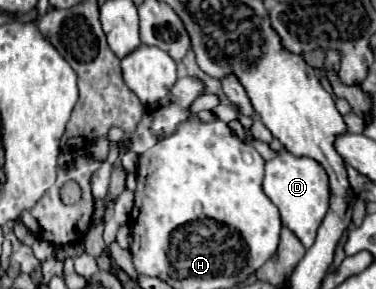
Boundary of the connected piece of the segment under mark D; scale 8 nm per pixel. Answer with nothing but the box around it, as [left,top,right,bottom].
[263,152,329,248]

